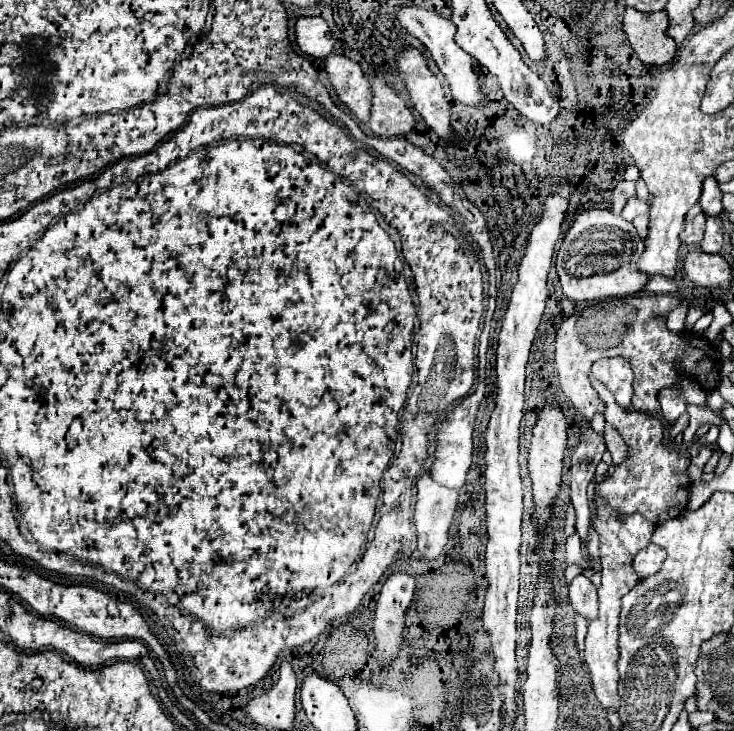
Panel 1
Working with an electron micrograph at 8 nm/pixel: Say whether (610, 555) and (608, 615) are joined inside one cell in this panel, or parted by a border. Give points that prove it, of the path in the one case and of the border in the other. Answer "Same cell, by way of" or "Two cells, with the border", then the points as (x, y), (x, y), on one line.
Same cell, by way of (613, 586)

